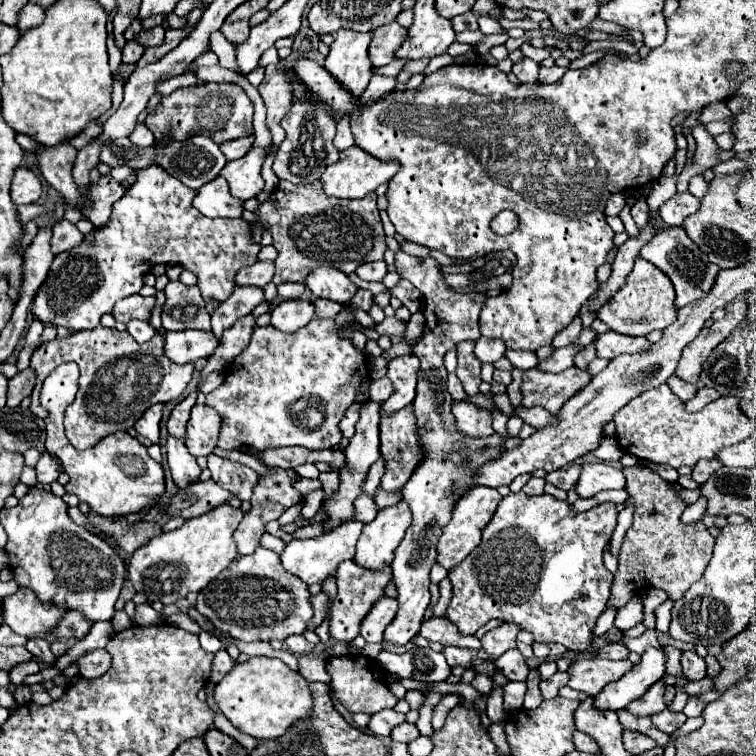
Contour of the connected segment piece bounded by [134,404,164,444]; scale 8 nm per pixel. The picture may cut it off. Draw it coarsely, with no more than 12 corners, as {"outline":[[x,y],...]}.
{"outline":[[162,404],[136,420],[136,432],[158,442]]}

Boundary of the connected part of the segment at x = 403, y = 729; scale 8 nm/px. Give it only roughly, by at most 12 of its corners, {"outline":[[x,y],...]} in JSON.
{"outline":[[408,722],[392,730],[392,740],[408,744],[418,738],[416,724]]}

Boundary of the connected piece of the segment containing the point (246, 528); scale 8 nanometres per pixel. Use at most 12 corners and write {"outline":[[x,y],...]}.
{"outline":[[270,466],[234,540],[252,554],[268,522],[302,502],[298,474]]}

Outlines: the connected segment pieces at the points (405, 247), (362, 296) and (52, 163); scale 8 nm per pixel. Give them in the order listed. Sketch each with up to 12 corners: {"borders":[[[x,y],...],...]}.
{"borders":[[[410,241],[400,243],[402,251],[419,258],[428,257],[429,248]],[[358,290],[350,306],[364,312],[372,306],[372,292]],[[70,142],[38,144],[38,168],[80,210],[88,188],[78,190],[72,166],[78,152]]]}

